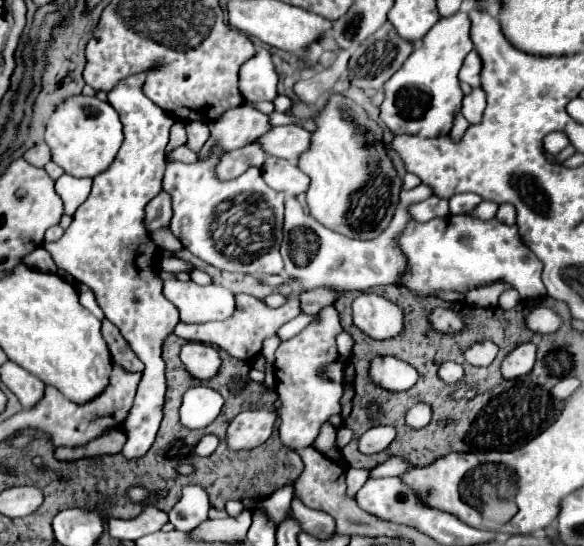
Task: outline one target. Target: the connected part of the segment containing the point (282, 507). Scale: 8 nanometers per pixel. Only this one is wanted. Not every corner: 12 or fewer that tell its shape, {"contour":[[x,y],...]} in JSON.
{"contour":[[286,484],[254,510],[266,510],[274,522],[290,514],[294,484]]}

